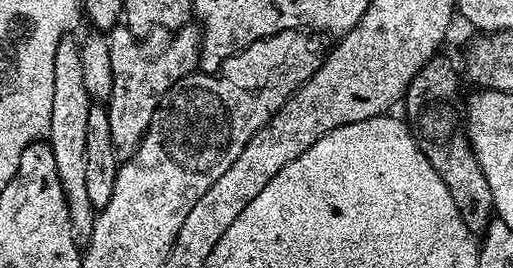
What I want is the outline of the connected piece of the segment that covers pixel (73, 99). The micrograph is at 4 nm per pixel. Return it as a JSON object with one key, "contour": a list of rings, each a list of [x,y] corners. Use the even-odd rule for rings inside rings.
{"contour":[[[68,36],[60,40],[59,50],[55,54],[55,91],[51,101],[51,122],[47,133],[47,142],[51,146],[51,154],[55,154],[55,170],[59,174],[59,182],[63,186],[63,194],[67,198],[67,210],[71,214],[71,230],[78,245],[89,243],[93,229],[95,209],[91,198],[87,198],[87,114],[91,114],[95,101],[87,94],[87,85],[83,83],[83,58],[80,43]]]}

